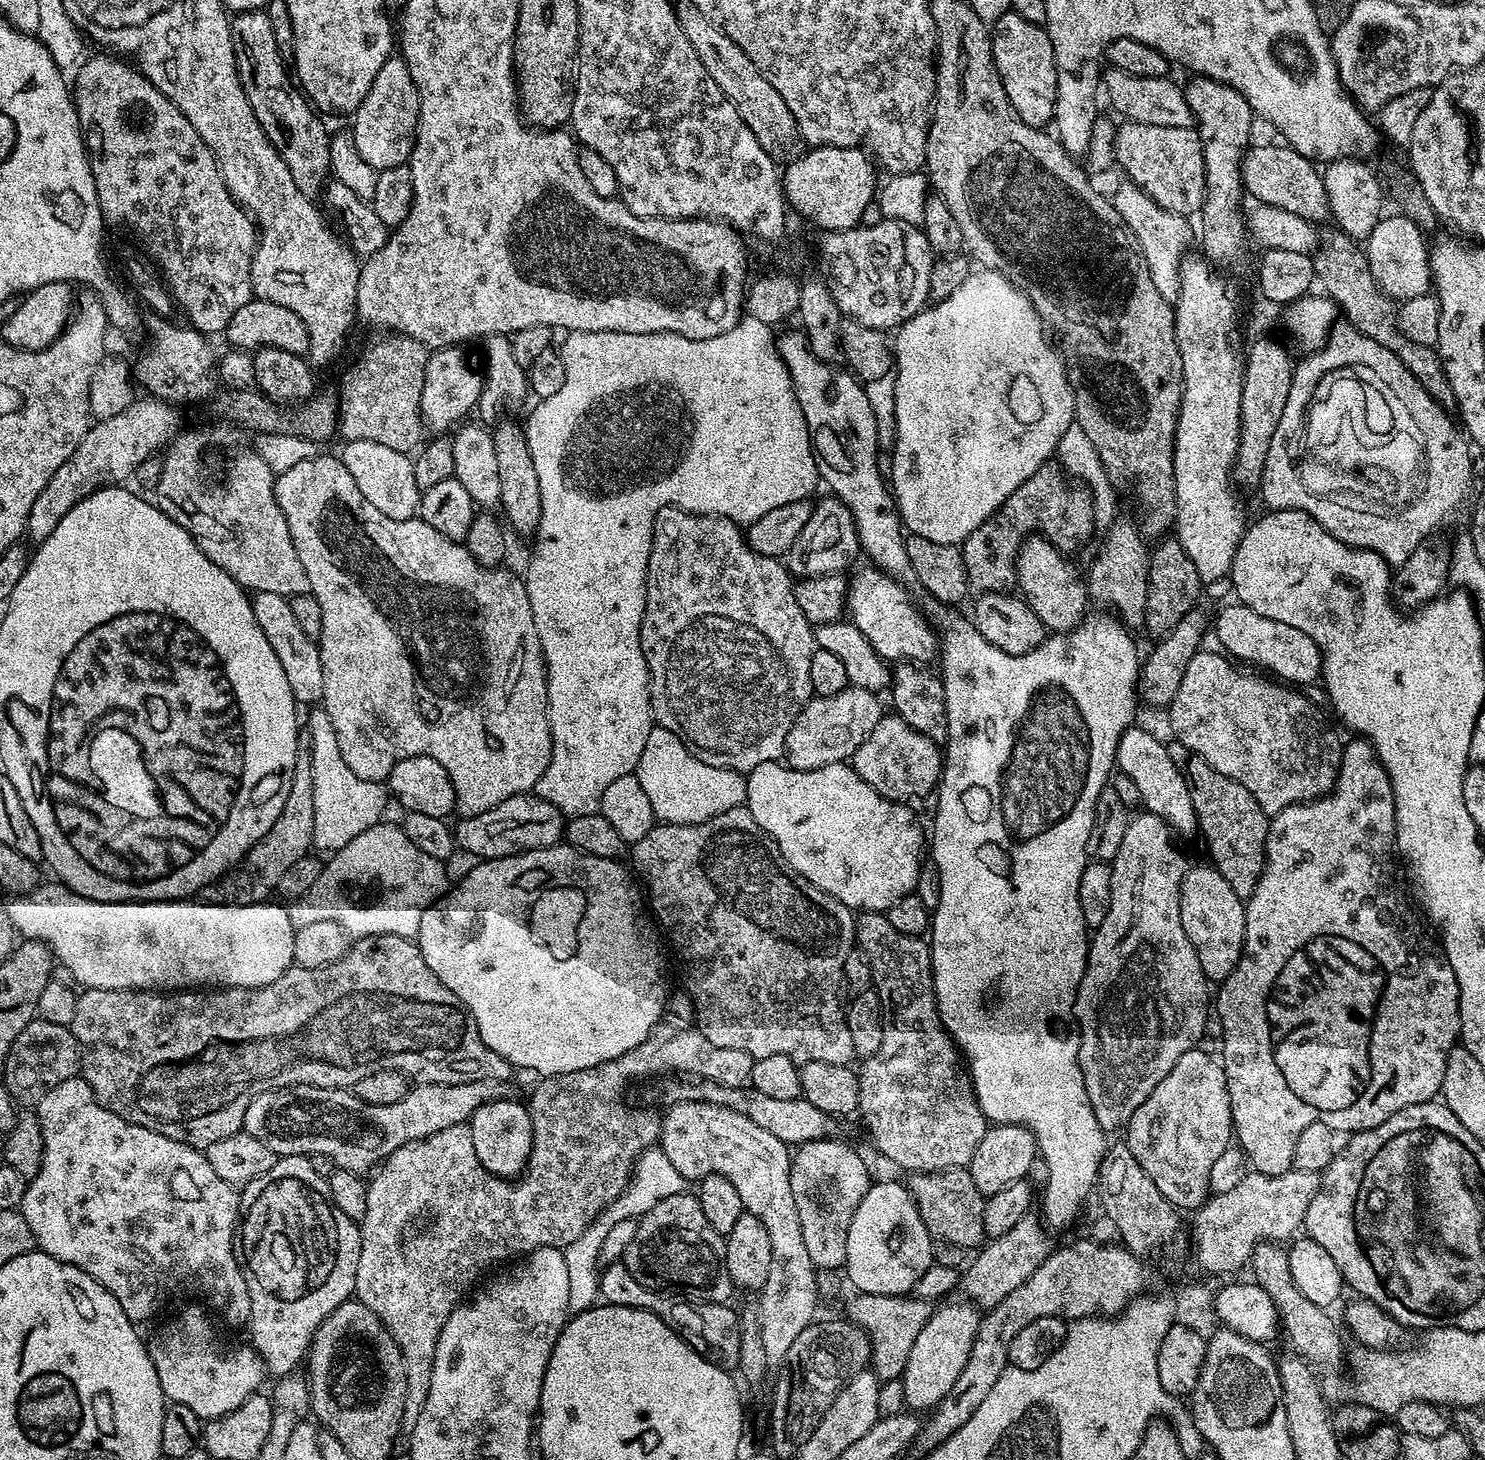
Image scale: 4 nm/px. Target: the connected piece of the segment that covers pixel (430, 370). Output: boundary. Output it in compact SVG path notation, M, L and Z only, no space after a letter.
M453 346L451 348L437 348L431 353L426 362L426 374L422 382L422 398L418 402L420 410L420 421L424 423L425 429L432 434L444 434L449 430L455 429L457 425L465 419L464 415L468 411L475 409L480 402L480 391L484 385L481 373L474 365L468 361L468 356L464 353L465 349L460 346Z

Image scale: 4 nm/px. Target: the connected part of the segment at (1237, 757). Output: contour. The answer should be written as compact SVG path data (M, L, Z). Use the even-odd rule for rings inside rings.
M1201 650L1190 658L1190 666L1182 674L1182 686L1178 686L1178 694L1174 694L1167 709L1176 735L1173 737L1214 766L1218 774L1226 774L1226 778L1234 778L1234 782L1246 786L1254 794L1254 802L1266 813L1275 814L1291 804L1307 804L1319 796L1327 796L1340 773L1342 740L1332 733L1323 714L1300 693L1303 691L1263 675L1239 672L1227 655L1216 652Z

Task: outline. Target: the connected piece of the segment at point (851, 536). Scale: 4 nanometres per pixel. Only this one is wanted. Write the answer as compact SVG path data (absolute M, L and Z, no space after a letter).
M835 498L816 500L812 506L810 522L806 522L798 542L794 542L786 557L786 567L793 577L825 576L831 572L843 573L861 555L858 530L854 518L843 502Z

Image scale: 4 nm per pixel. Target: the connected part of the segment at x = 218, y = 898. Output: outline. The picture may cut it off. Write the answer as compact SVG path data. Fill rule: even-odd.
M304 746L297 747L294 778L290 782L290 794L286 794L286 806L282 806L282 814L278 814L274 826L270 826L268 833L248 851L235 870L204 887L202 896L207 903L263 904L271 897L268 896L271 892L279 889L280 879L292 869L294 862L309 855L314 834L313 759L313 753L308 753Z

